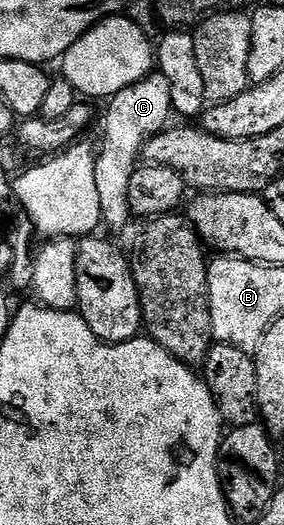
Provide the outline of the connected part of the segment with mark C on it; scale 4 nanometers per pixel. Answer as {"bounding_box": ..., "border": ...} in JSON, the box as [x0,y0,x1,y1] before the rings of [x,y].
{"bounding_box":[94,73,172,231],"border":[[[151,73],[139,83],[128,85],[128,89],[120,89],[120,93],[110,98],[107,107],[110,108],[106,111],[106,140],[102,143],[102,151],[100,147],[97,152],[94,172],[103,224],[118,231],[132,222],[128,185],[132,181],[132,173],[139,166],[144,144],[152,136],[165,131],[171,122],[172,93],[161,73]]]}

